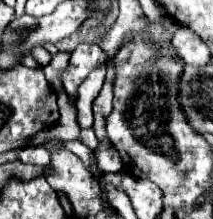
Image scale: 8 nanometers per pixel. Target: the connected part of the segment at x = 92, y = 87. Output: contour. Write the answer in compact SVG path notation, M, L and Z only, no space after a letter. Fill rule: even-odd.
M100 66L96 70L92 70L88 74L88 78L78 86L78 126L80 128L90 128L94 122L92 116L92 102L96 100L96 96L102 90L104 84L104 76L106 76L106 66Z

